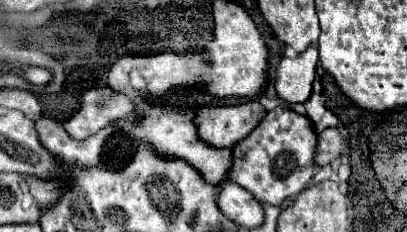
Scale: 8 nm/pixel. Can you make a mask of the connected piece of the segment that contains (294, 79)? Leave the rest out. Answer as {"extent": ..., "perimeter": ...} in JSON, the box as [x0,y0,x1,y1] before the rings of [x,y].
{"extent":[275,47,317,105],"perimeter":[[[307,47],[301,55],[289,59],[283,57],[275,69],[275,91],[279,99],[289,105],[305,103],[311,95],[311,83],[315,79],[317,47]]]}

